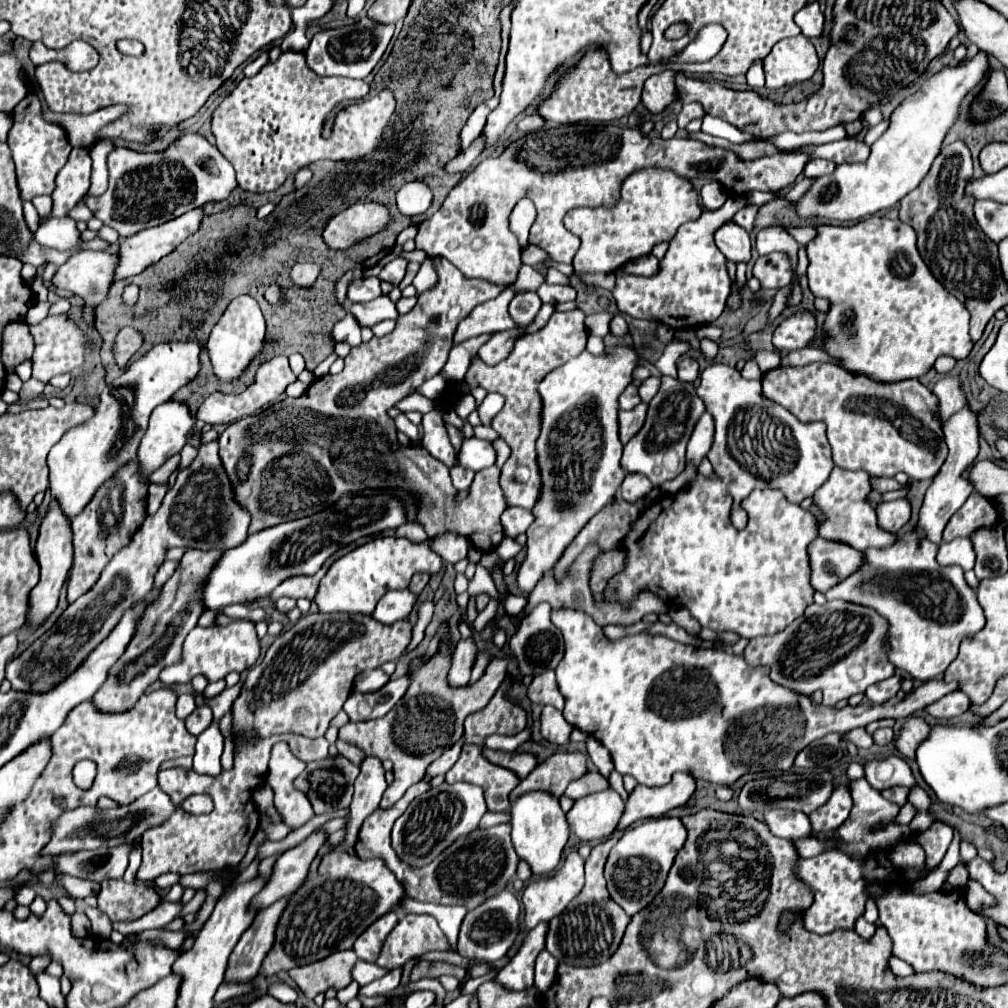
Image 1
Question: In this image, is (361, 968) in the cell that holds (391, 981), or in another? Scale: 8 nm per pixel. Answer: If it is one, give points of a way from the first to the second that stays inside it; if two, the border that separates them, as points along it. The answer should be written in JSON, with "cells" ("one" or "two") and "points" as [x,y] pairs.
{"cells":"two","points":[[360,987],[364,987],[364,985],[368,985],[368,983],[371,983],[372,981],[385,977],[385,974],[388,974],[389,970]]}

